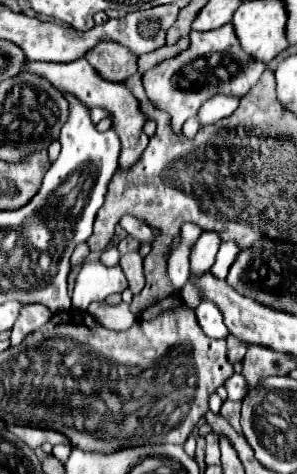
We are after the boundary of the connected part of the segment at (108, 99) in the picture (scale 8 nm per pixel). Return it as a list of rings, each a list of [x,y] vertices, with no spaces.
[[[79,58],[75,62],[67,62],[67,64],[55,64],[55,62],[27,62],[23,70],[31,70],[43,78],[47,78],[55,88],[65,90],[75,94],[83,104],[87,104],[89,108],[99,106],[107,112],[111,112],[113,116],[113,128],[121,138],[121,156],[119,156],[119,168],[129,168],[133,166],[139,156],[143,154],[145,146],[147,146],[147,134],[143,132],[145,122],[149,120],[149,116],[145,112],[141,112],[137,98],[131,94],[131,90],[125,84],[117,84],[117,82],[107,82],[103,80],[85,58]]]

